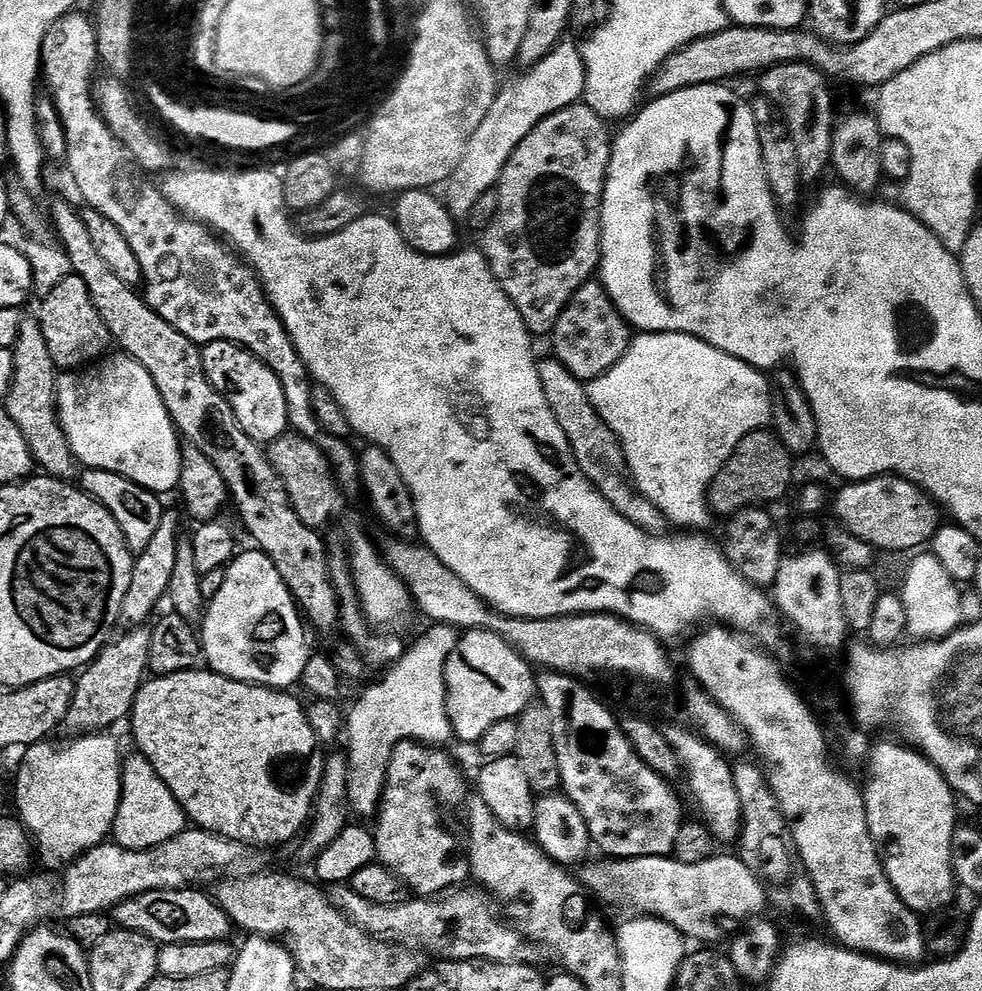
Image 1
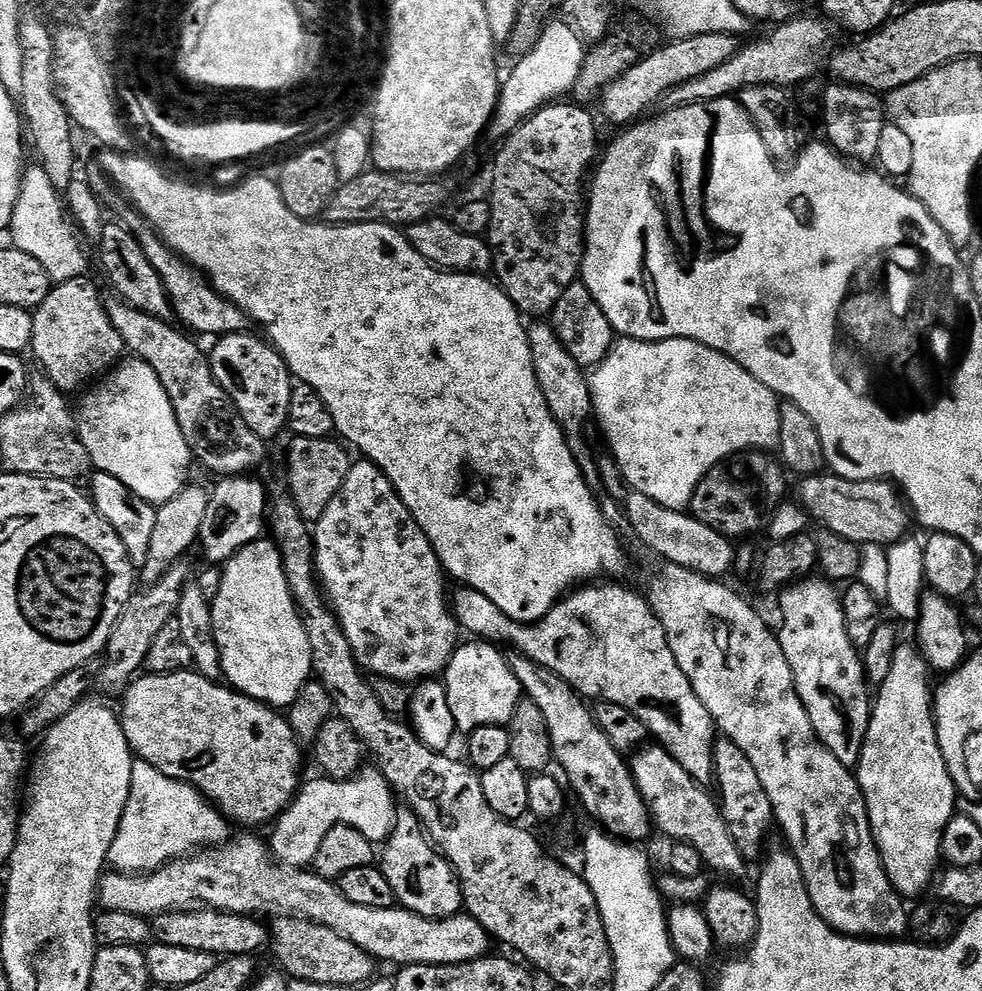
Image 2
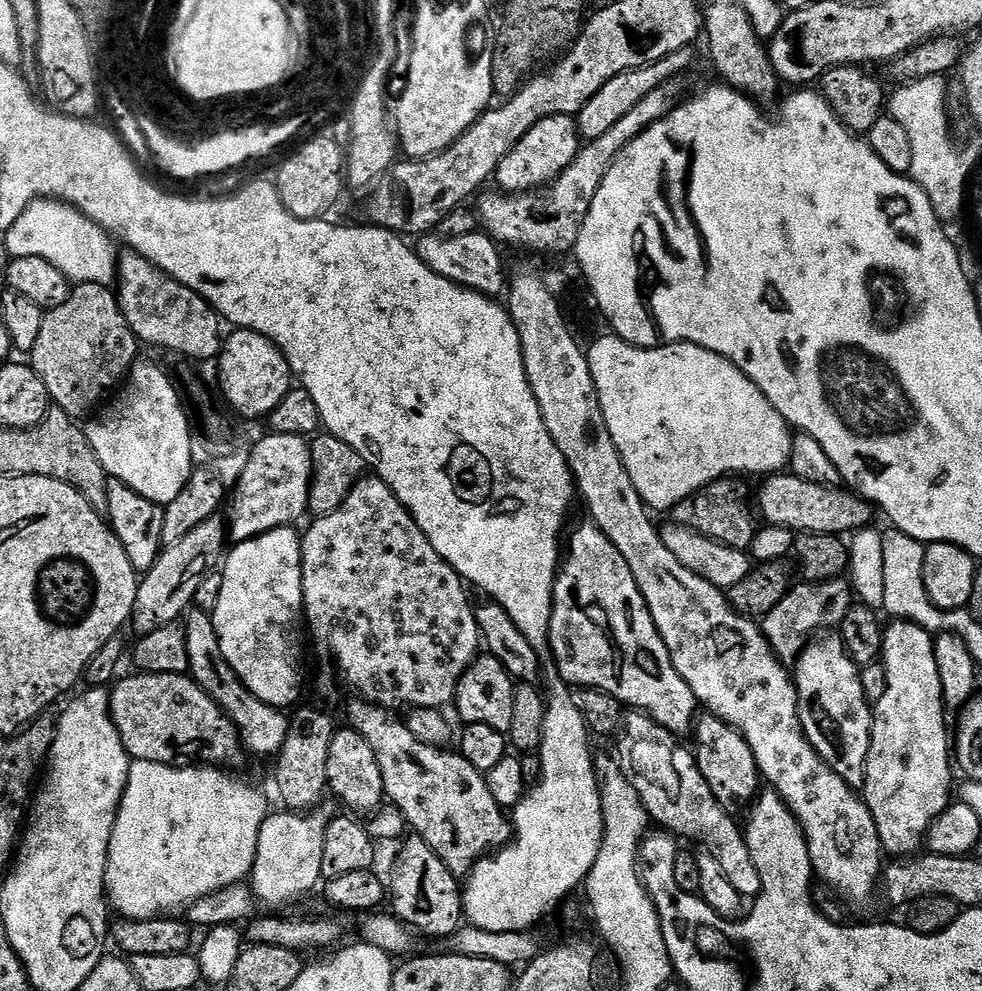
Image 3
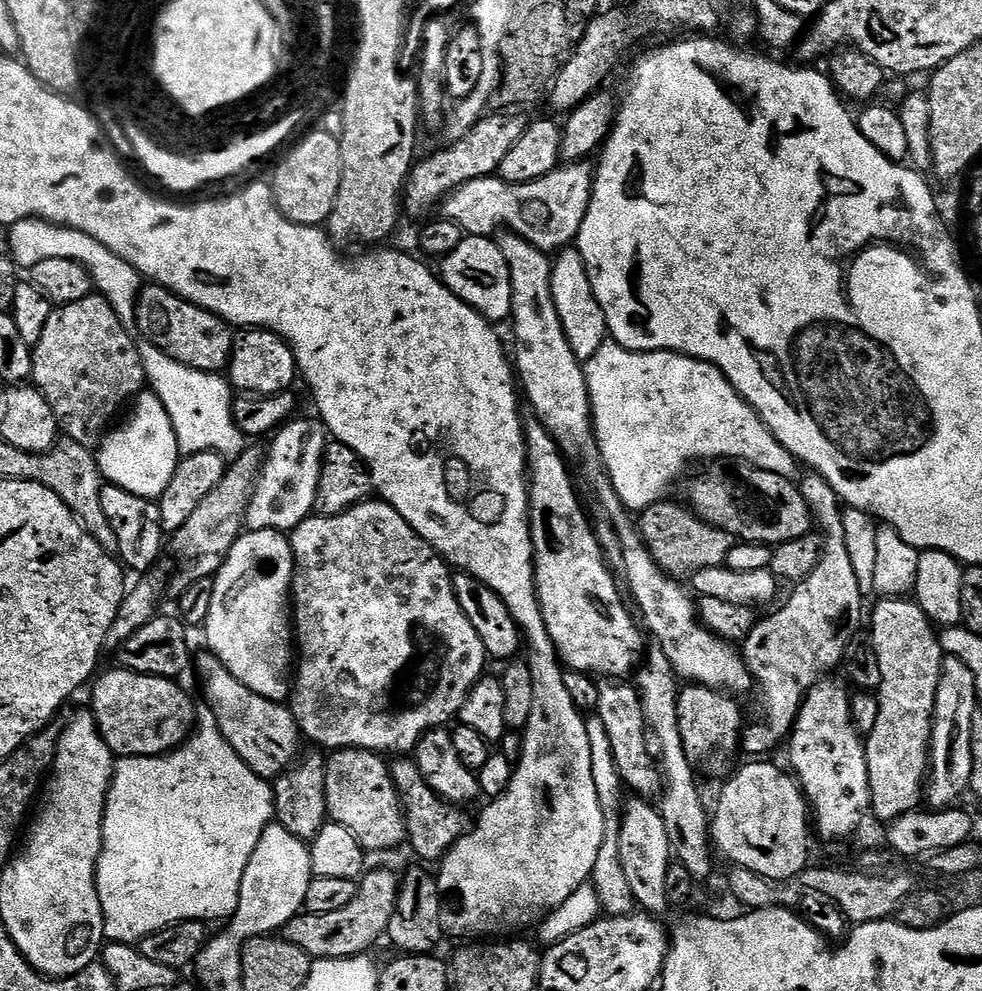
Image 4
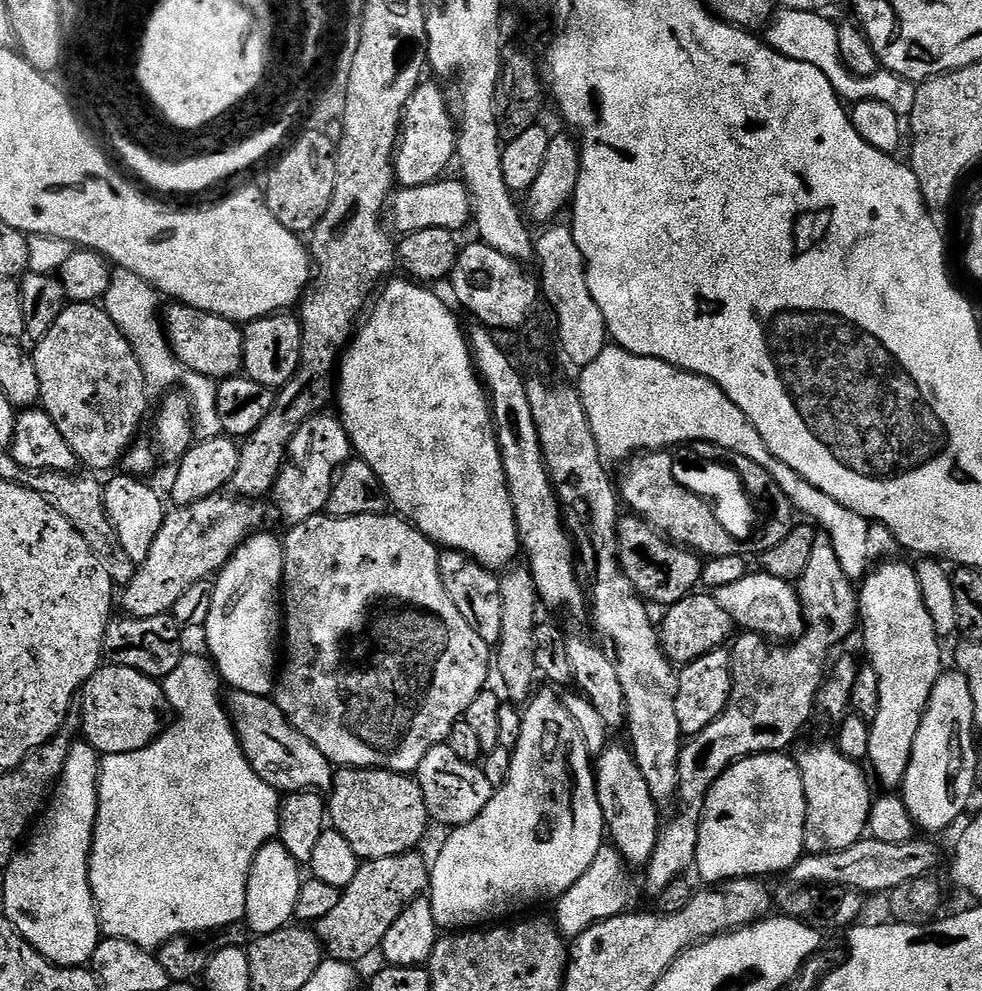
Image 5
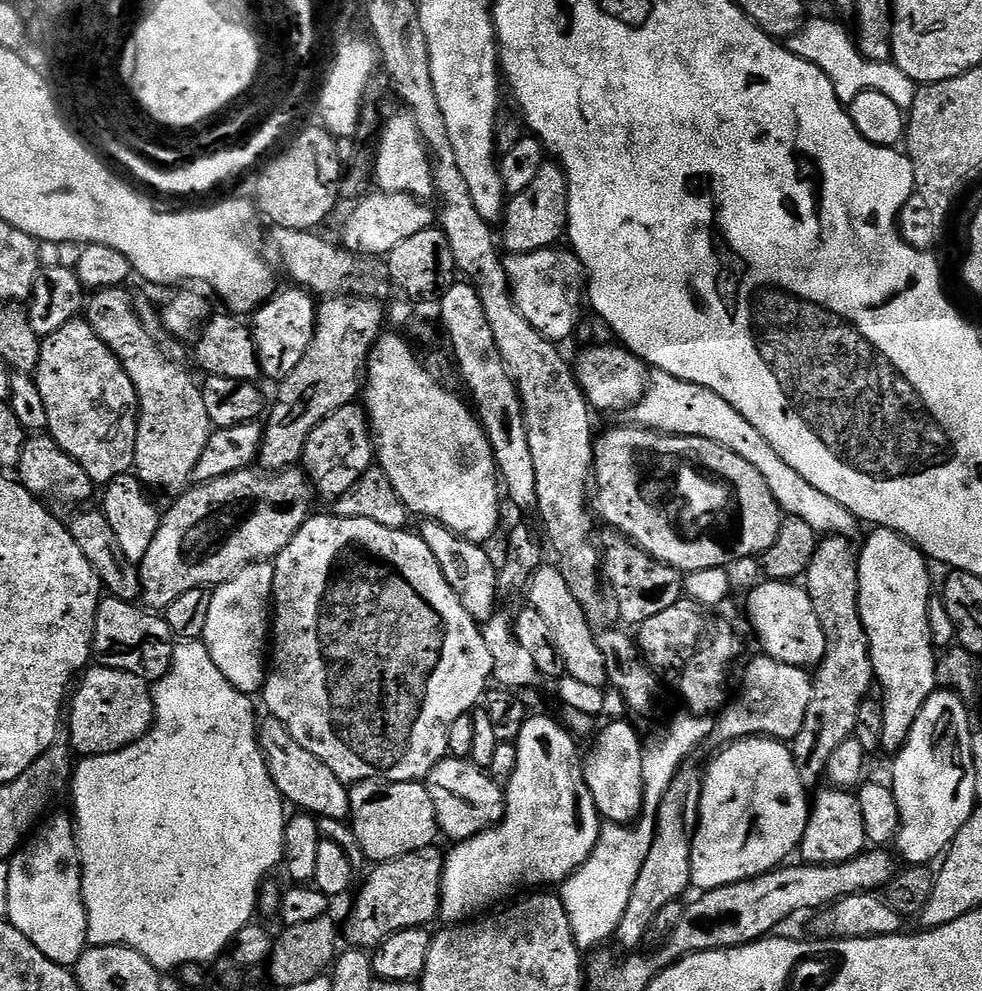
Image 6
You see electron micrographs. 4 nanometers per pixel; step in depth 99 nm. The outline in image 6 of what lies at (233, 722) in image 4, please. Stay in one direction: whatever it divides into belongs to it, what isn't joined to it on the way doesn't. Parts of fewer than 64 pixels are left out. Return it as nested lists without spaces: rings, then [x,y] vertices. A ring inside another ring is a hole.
[[[271,718],[265,721],[265,724],[263,721],[259,725],[258,739],[264,757],[268,760],[270,778],[274,778],[274,786],[278,786],[280,795],[301,813],[311,814],[320,820],[347,821],[352,815],[348,797],[349,785],[341,782],[338,774],[334,774],[334,770],[330,770],[330,766],[326,766],[322,758],[314,758],[310,750],[294,742],[294,738],[290,738],[290,730],[286,730],[282,722]]]

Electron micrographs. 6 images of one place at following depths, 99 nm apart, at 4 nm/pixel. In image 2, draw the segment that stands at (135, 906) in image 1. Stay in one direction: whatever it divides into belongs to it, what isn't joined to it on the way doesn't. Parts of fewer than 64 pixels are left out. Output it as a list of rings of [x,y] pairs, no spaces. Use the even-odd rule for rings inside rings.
[[[214,908],[199,910],[177,910],[161,912],[151,921],[152,935],[166,946],[178,946],[195,952],[209,952],[217,958],[230,956],[257,955],[259,948],[267,949],[270,944],[270,932],[263,919],[249,914],[239,916],[237,912],[217,912]]]

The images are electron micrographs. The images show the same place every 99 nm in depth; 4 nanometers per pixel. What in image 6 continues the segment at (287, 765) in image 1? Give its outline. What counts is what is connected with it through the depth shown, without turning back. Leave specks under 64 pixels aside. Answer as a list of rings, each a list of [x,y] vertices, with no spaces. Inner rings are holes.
[[[92,666],[83,673],[79,684],[75,689],[76,697],[75,692],[71,697],[72,704],[70,700],[66,732],[72,735],[71,747],[81,757],[120,752],[147,734],[156,718],[149,681],[134,674],[126,674],[122,670]]]

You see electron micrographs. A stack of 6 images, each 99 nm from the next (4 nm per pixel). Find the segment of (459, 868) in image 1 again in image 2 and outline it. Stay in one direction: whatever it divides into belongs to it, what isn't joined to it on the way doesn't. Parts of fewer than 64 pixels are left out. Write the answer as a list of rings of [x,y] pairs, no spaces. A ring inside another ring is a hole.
[[[404,806],[399,809],[393,832],[382,844],[378,866],[386,874],[386,882],[390,882],[390,890],[395,894],[399,907],[431,920],[461,915],[464,895],[460,892],[456,871],[428,839],[423,824],[411,808]]]

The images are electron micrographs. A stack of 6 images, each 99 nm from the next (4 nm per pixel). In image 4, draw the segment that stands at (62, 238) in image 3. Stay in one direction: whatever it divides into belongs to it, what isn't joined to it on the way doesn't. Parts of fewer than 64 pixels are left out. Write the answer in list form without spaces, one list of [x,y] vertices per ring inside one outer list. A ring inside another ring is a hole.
[[[39,218],[19,220],[11,225],[9,232],[12,232],[8,236],[8,244],[12,247],[10,255],[15,260],[17,269],[30,270],[38,266],[38,262],[46,262],[46,258],[70,258],[88,268],[95,291],[108,299],[120,321],[126,326],[135,325],[136,303],[140,297],[142,277],[136,267],[126,262],[126,258],[102,246],[102,242],[90,238],[90,234],[65,228],[62,224],[49,224]]]

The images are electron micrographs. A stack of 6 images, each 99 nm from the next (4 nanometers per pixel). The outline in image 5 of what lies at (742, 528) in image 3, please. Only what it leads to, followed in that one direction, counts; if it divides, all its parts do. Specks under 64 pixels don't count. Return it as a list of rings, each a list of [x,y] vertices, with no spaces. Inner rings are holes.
[[[635,514],[621,515],[616,525],[618,546],[620,547],[620,565],[636,587],[636,592],[643,596],[649,605],[677,604],[683,596],[689,595],[697,583],[701,583],[705,561],[697,553],[677,546],[667,536],[656,531],[647,521]]]

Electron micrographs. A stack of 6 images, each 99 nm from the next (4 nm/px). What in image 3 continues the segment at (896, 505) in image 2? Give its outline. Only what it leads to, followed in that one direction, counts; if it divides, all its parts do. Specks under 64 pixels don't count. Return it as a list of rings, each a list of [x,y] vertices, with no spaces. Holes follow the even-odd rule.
[[[773,474],[761,484],[764,485],[760,488],[758,512],[764,524],[782,526],[797,534],[813,532],[824,536],[843,537],[845,534],[857,532],[860,528],[869,527],[873,523],[873,505],[843,487],[818,486],[814,482],[806,482],[791,474]]]

